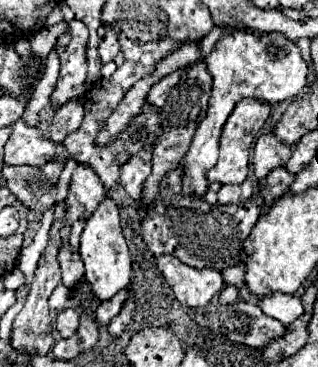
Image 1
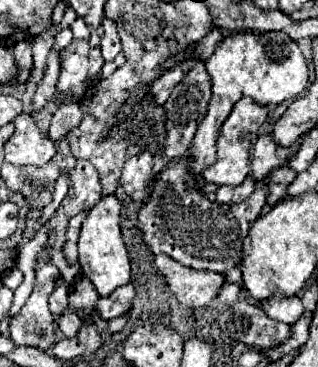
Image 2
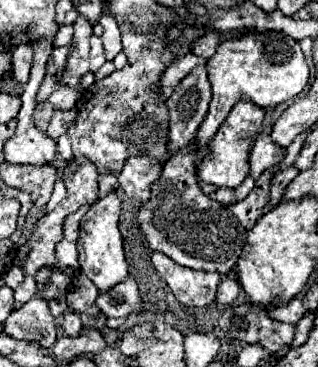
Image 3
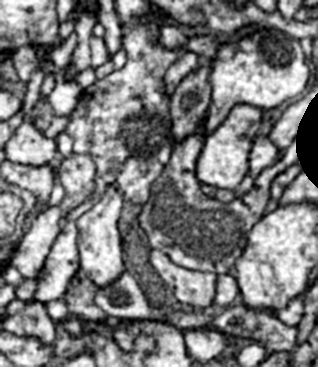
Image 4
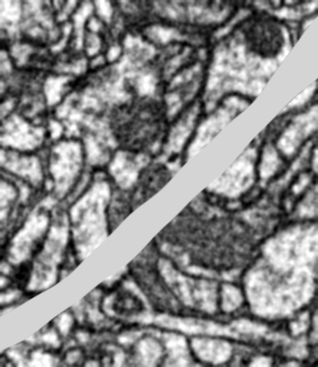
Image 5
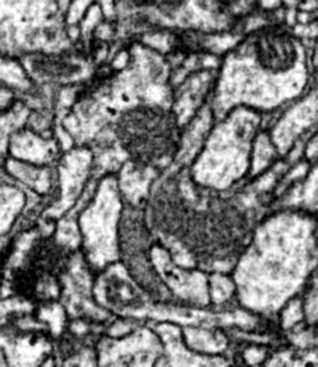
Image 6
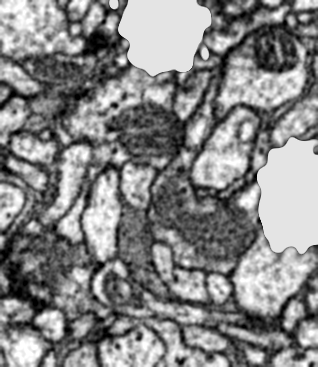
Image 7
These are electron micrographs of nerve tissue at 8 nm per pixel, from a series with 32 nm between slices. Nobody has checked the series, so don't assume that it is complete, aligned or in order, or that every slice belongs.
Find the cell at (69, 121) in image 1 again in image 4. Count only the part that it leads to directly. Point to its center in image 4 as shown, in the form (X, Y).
(59, 124)

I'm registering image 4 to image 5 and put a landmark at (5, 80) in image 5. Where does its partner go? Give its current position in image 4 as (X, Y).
(14, 91)

